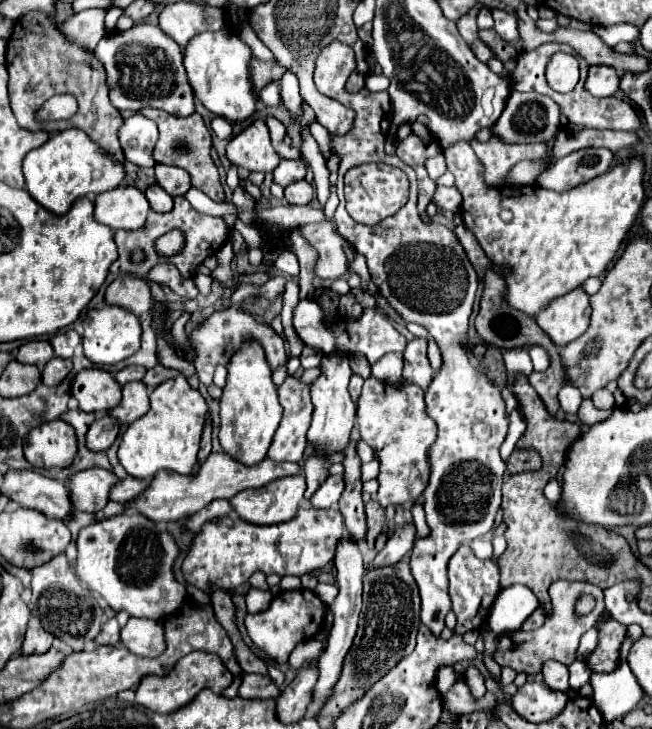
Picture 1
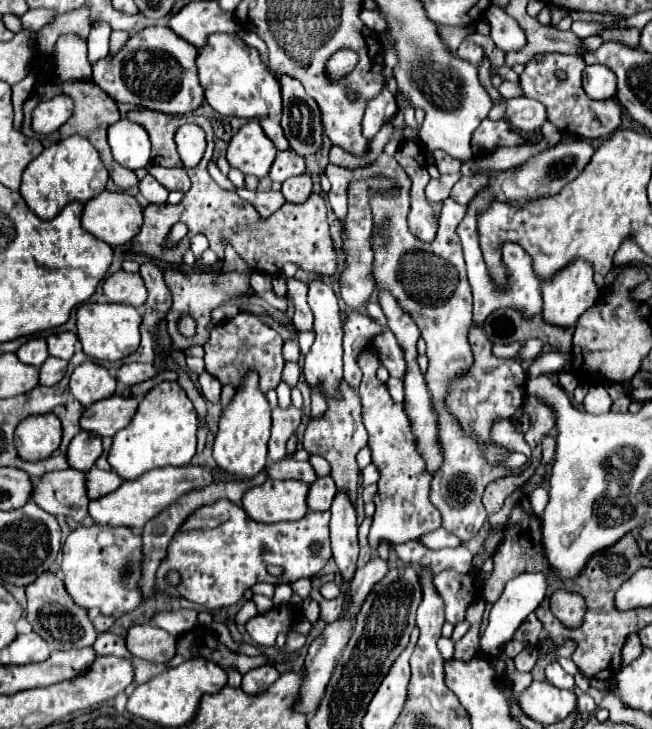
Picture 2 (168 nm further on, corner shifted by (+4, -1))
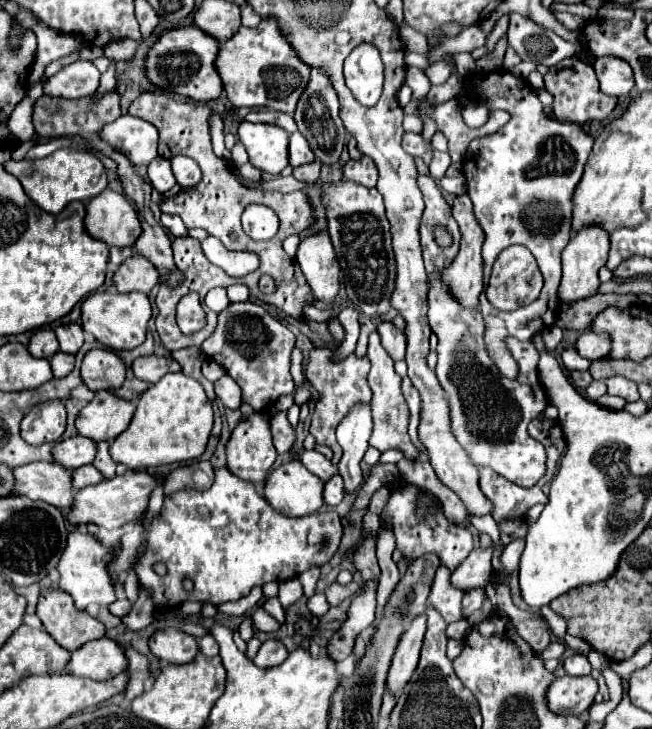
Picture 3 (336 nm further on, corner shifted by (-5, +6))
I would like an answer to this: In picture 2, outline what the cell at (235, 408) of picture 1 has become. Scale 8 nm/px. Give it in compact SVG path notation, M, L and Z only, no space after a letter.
M250 372L230 406L220 416L220 428L214 440L214 460L220 470L238 478L254 478L266 466L266 442L270 436L270 406L258 390L258 374Z

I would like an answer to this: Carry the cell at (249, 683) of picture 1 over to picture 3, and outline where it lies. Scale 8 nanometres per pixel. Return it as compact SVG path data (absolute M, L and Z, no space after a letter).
M265 641L259 649L259 653L255 655L253 663L261 669L269 669L269 667L277 667L281 665L281 661L287 659L287 649L283 647L281 641Z

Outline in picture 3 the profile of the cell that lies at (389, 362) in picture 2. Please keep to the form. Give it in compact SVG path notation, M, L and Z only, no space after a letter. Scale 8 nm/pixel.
M387 321L377 325L377 333L381 335L381 343L393 361L405 359L405 337L401 329L397 329L391 321Z

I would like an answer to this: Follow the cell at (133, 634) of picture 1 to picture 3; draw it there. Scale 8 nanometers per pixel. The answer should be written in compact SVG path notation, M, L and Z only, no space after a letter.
M167 627L153 633L149 639L149 649L155 657L169 663L187 663L197 655L197 641L175 627Z

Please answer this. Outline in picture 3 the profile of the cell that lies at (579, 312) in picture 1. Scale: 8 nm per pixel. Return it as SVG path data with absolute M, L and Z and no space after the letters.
M587 227L571 235L571 241L563 249L563 277L559 285L559 301L561 303L575 303L579 299L591 297L599 293L599 277L597 271L607 263L607 253L609 253L609 237L603 229L599 227Z

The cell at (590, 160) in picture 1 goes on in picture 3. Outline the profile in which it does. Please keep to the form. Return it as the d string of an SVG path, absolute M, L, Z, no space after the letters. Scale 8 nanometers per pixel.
M499 69L495 73L471 73L467 77L467 85L475 85L475 93L479 93L479 101L485 103L487 107L501 107L507 109L507 113L511 115L511 119L507 121L505 127L501 127L497 133L479 137L475 141L471 141L469 151L467 151L467 161L463 159L463 175L467 179L467 193L473 201L473 213L475 219L479 221L483 233L485 233L485 241L483 241L483 281L487 283L489 275L491 275L491 267L493 261L497 259L497 255L509 247L509 245L525 245L527 249L531 249L533 257L539 263L539 269L543 273L545 285L541 295L531 303L531 305L523 305L511 313L499 311L495 309L485 291L481 295L481 313L485 319L485 343L487 349L495 361L495 365L507 375L507 377L517 377L517 365L515 359L509 355L507 347L505 347L505 337L517 337L521 341L531 339L535 333L547 329L549 325L553 325L555 315L559 311L559 297L557 297L557 287L559 287L559 277L561 277L561 251L565 249L569 237L571 237L571 195L583 175L583 167L587 157L591 155L593 143L595 139L585 133L579 125L575 123L563 123L557 121L553 117L547 117L541 109L541 101L537 99L537 95L529 89L529 83L509 75L507 71Z

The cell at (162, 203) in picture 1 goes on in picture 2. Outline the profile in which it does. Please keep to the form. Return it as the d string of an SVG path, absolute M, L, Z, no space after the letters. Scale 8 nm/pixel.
M146 174L142 180L140 180L140 194L148 200L148 202L154 202L154 204L162 204L162 202L166 202L166 198L168 198L168 190L158 182L158 180L154 180L154 176L150 176L150 174Z

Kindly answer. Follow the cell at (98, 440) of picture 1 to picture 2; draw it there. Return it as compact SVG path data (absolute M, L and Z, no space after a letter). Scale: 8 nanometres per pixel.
M80 432L78 436L74 436L74 440L68 446L66 462L70 464L70 468L86 472L94 466L100 454L102 454L102 438L92 436L88 432Z

